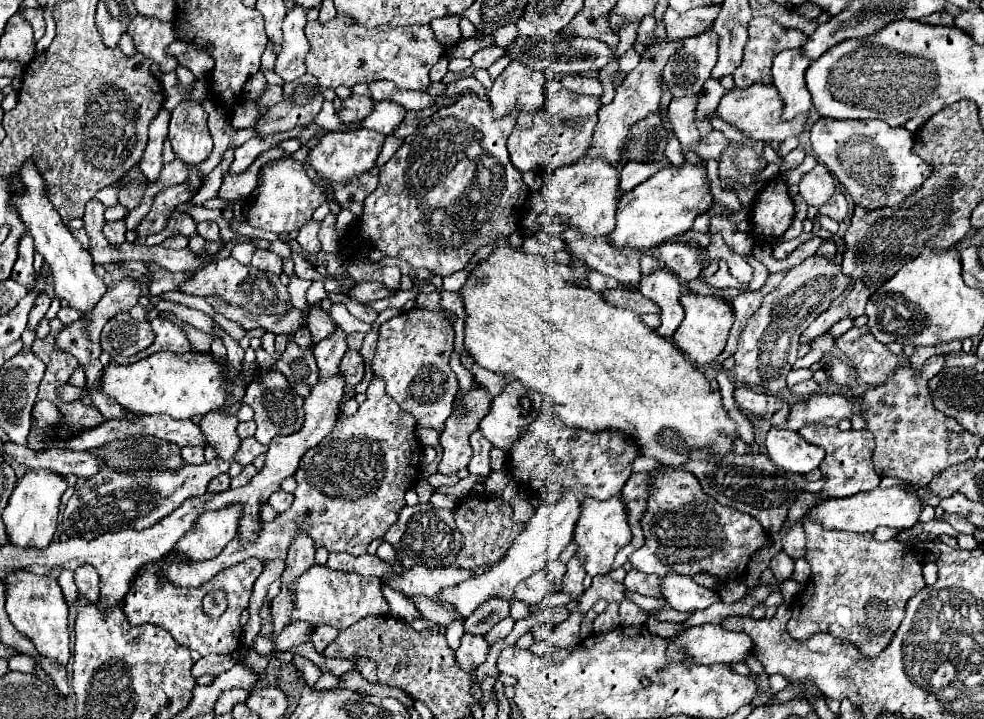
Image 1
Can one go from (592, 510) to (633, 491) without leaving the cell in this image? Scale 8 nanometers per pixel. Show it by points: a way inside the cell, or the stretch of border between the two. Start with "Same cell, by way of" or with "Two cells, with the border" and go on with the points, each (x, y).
Two cells, with the border (612, 569), (616, 554), (625, 545), (628, 545), (632, 539), (627, 506), (620, 498), (620, 494)

